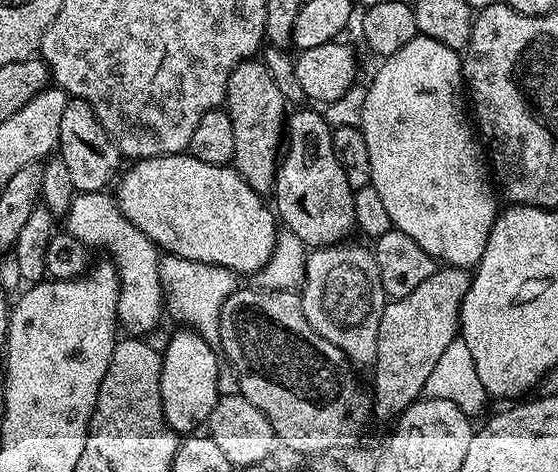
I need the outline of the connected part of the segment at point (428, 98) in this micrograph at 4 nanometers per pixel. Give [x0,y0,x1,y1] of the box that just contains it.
[359,35,499,270]

